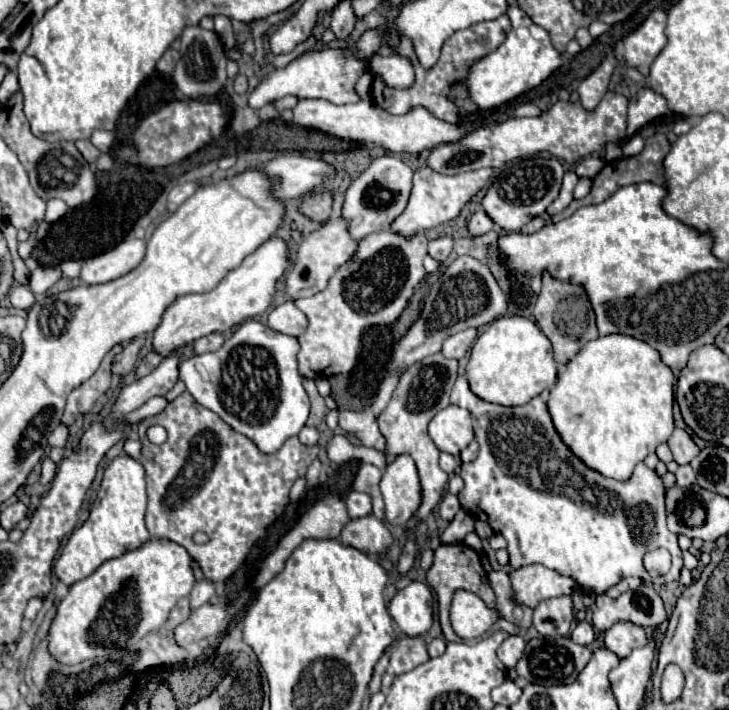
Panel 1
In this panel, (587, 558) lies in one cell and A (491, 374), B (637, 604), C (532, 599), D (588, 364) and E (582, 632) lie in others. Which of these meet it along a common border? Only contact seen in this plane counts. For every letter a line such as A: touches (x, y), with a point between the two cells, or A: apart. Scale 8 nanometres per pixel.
A: touches (493, 402)
B: touches (650, 583)
C: touches (551, 569)
D: touches (577, 456)
E: apart

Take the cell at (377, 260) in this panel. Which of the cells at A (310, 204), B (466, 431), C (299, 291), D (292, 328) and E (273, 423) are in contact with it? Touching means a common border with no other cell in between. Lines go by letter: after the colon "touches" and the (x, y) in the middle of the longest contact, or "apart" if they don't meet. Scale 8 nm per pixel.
A: apart
B: apart
C: touches (330, 277)
D: touches (304, 314)
E: touches (296, 360)

